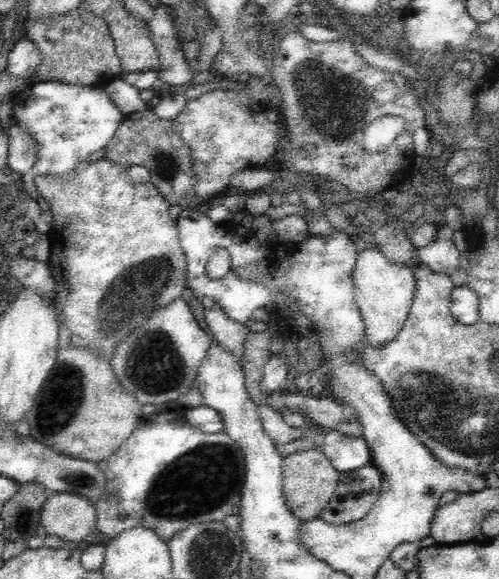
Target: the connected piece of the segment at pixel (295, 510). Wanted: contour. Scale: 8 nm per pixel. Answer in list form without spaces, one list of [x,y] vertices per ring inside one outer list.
[[[311,446],[287,455],[283,458],[281,468],[283,471],[282,494],[292,514],[301,521],[319,517],[320,511],[328,505],[335,492],[341,472],[331,464],[319,447]]]

